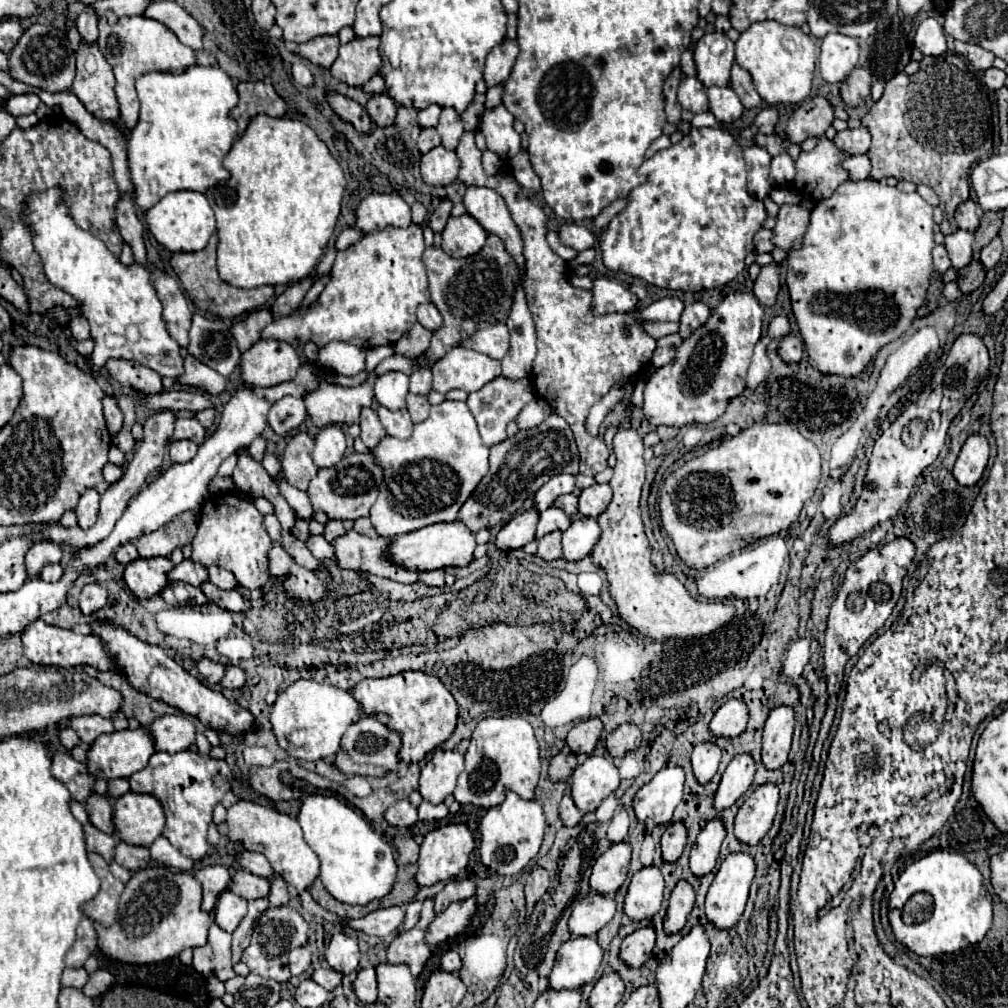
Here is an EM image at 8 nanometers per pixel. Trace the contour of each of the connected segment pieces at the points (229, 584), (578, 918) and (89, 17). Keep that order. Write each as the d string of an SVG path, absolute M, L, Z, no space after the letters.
M210 566L210 568L208 568L208 572L210 572L210 582L212 582L212 584L216 584L218 588L222 588L222 590L232 590L232 588L236 588L236 586L238 586L238 582L236 582L234 574L232 574L230 570L226 570L226 568Z
M590 892L586 898L578 900L572 908L568 928L572 936L594 936L602 930L614 916L616 904L612 896Z
M86 6L78 14L76 26L78 26L78 32L82 36L82 42L96 42L96 38L98 38L98 18L96 18L96 12L94 12L92 6Z

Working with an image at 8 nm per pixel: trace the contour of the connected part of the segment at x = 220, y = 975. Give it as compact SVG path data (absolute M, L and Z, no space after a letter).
M212 924L208 942L200 948L194 948L194 968L206 978L216 976L222 982L234 978L236 974L230 960L230 934Z

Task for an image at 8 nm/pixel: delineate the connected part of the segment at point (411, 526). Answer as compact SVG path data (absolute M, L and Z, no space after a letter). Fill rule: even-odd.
M466 402L432 406L428 420L414 424L408 440L384 436L368 452L384 472L384 484L370 508L370 520L376 532L386 538L408 534L436 522L454 522L460 506L488 472L490 456L490 450L480 442Z

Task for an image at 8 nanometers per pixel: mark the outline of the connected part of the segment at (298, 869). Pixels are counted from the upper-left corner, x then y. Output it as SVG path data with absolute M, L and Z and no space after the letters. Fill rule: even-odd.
M238 800L232 808L228 808L226 824L230 842L240 842L248 852L264 854L270 860L272 868L284 878L284 882L296 886L298 890L308 888L320 874L320 860L306 844L296 818L290 818L288 814L282 814L270 806L260 806L250 800Z

